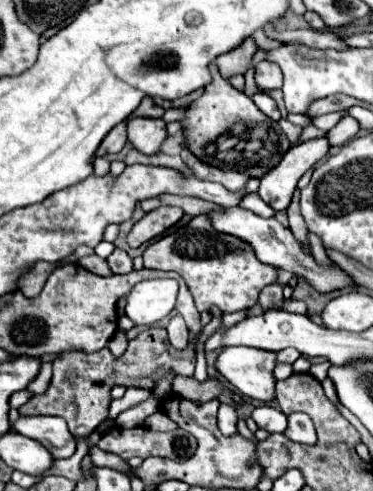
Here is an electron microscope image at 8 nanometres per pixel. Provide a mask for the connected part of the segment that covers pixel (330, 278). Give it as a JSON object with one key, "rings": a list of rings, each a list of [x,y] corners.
{"rings":[[[223,207],[223,209],[217,209],[217,211],[209,211],[207,217],[209,217],[211,225],[215,227],[215,231],[233,235],[233,237],[249,243],[253,253],[257,255],[257,259],[261,263],[273,265],[277,269],[289,271],[289,273],[305,279],[319,293],[331,293],[331,291],[339,291],[339,289],[357,285],[353,281],[353,277],[347,275],[341,267],[337,267],[337,265],[319,265],[313,259],[311,253],[303,251],[303,243],[293,237],[291,229],[283,227],[277,219],[263,219],[257,213],[253,213],[249,209],[243,209],[243,207]]]}

